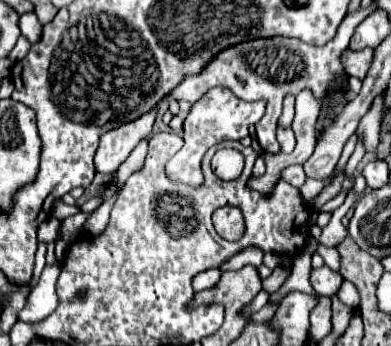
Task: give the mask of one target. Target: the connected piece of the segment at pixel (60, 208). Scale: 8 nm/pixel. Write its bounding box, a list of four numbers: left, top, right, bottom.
[53,200,80,220]

